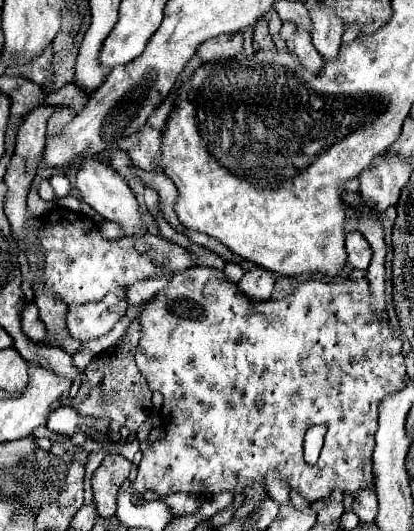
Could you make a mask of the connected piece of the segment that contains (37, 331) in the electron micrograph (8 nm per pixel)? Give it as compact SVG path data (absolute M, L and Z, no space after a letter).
M29 303L23 309L21 315L21 329L23 333L33 341L33 343L41 343L45 339L45 323L41 323L39 315L37 315L37 305Z

